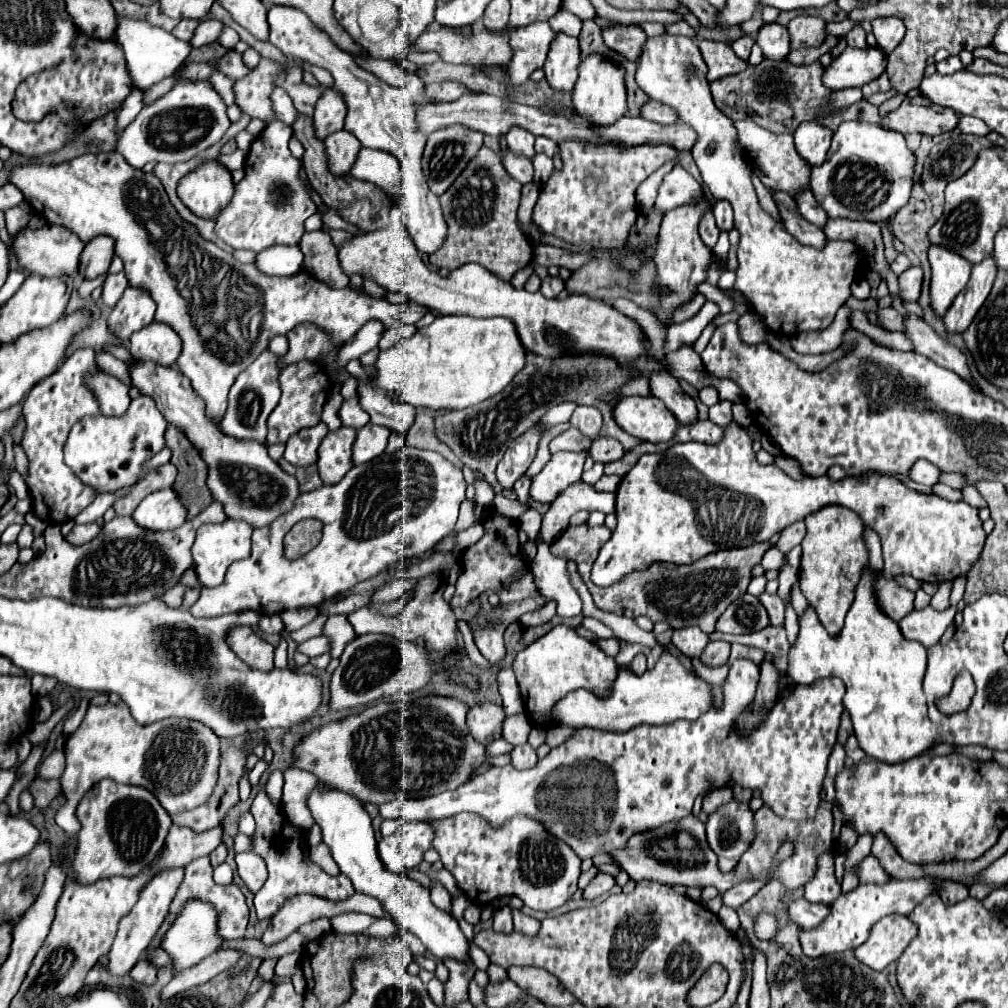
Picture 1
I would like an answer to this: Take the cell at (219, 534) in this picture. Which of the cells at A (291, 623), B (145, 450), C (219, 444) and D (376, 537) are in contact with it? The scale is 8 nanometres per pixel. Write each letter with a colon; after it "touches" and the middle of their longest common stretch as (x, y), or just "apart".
A: apart
B: apart
C: touches (242, 520)
D: touches (232, 563)

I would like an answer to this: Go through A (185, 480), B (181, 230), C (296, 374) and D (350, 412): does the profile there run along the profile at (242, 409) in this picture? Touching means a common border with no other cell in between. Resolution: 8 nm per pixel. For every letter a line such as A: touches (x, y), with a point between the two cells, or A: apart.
A: apart
B: touches (234, 381)
C: touches (275, 406)
D: apart

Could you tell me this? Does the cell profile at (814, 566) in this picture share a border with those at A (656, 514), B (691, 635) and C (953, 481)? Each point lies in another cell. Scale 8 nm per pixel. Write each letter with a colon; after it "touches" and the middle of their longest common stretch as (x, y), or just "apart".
A: touches (838, 505)
B: apart
C: apart

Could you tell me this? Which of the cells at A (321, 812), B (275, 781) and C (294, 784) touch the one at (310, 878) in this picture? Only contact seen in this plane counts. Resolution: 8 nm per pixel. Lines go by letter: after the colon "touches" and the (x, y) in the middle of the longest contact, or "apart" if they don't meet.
A: touches (349, 881)
B: touches (271, 797)
C: touches (290, 820)

